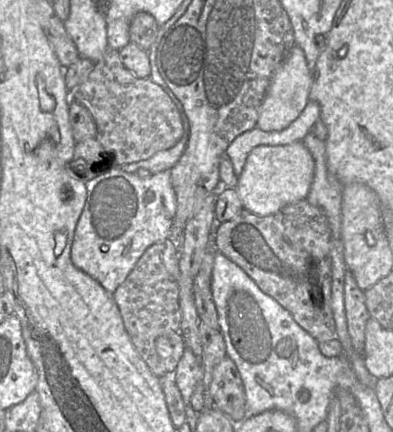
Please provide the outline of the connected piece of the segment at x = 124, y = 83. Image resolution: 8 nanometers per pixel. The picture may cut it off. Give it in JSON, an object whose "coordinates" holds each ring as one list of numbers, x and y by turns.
{"coordinates":[[108,47,102,58,94,63,87,78,70,90,70,97,88,109,96,124,96,139,115,155,117,165,124,165,153,156,173,147,183,136,180,112,167,93,149,78,139,78,122,63,118,50]]}

